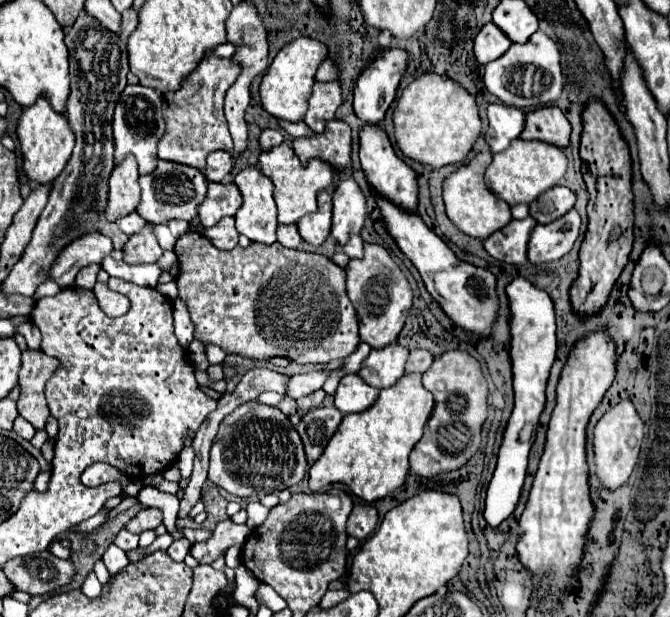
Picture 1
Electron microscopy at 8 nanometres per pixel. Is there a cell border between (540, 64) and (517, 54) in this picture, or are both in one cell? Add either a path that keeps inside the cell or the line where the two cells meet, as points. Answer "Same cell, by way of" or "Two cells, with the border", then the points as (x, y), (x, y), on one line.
Same cell, by way of (540, 63)

